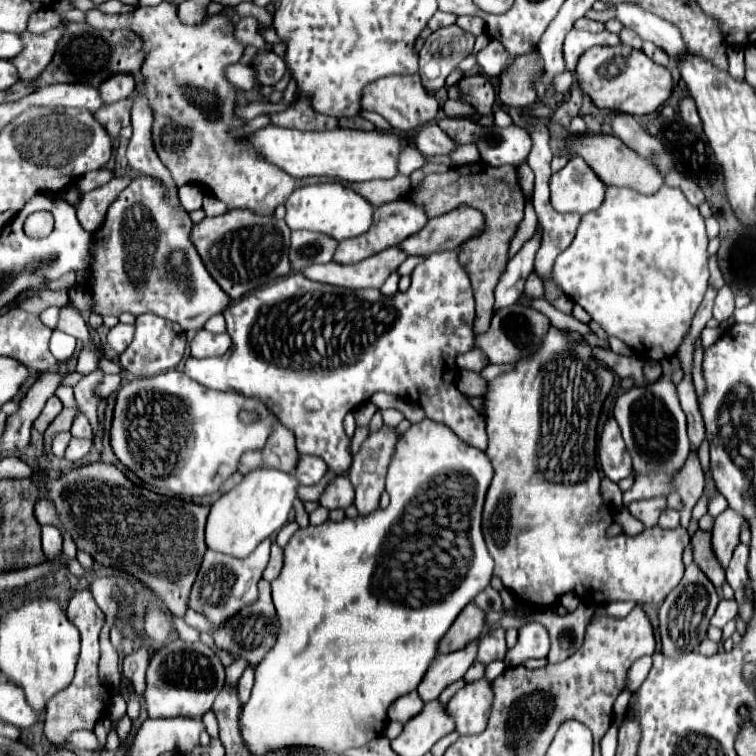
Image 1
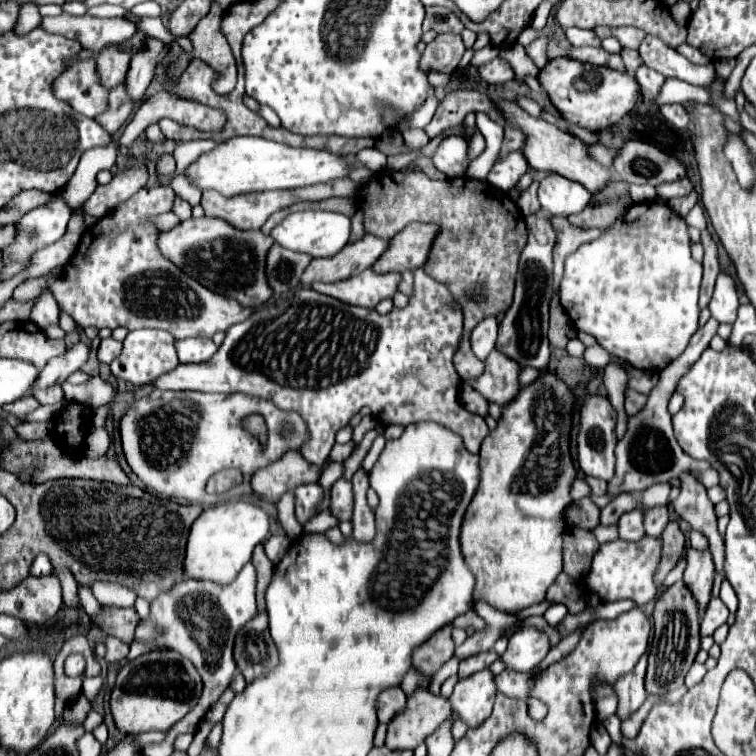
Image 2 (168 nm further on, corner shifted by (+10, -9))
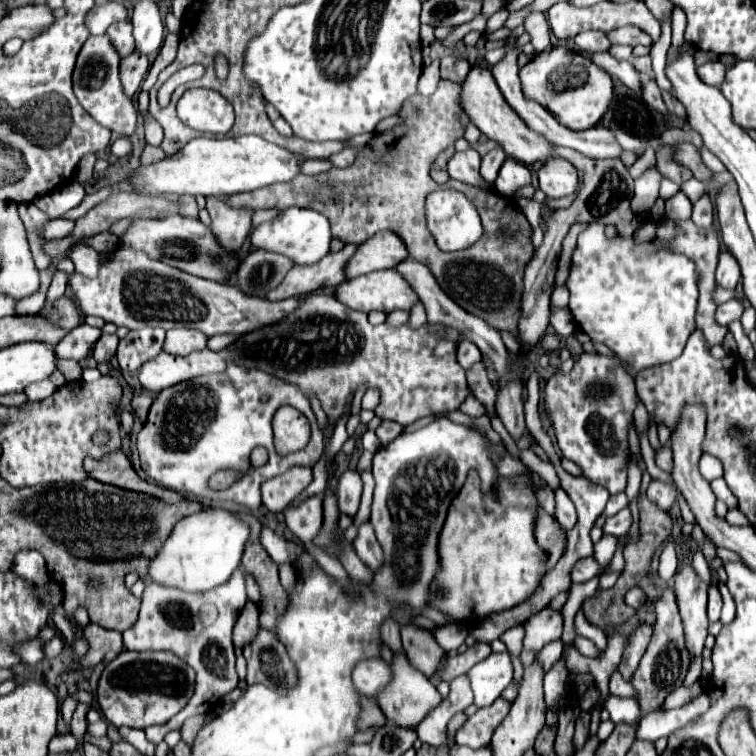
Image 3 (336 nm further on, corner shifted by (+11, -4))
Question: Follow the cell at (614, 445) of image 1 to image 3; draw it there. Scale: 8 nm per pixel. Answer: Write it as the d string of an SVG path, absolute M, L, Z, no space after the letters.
M580 353L568 375L552 375L544 387L546 417L552 421L562 455L582 469L582 477L618 495L626 489L628 429L638 403L634 377L616 357Z

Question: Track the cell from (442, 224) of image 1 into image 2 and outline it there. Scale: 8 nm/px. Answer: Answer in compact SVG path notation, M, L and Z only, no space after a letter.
M413 222L391 238L385 254L373 264L375 272L403 272L425 266L433 238L437 238L441 226Z

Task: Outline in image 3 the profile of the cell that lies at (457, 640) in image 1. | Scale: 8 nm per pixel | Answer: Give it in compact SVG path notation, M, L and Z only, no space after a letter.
M404 625L402 627L402 647L406 651L406 657L414 669L424 673L426 677L432 677L444 651L436 643L434 635L422 627Z

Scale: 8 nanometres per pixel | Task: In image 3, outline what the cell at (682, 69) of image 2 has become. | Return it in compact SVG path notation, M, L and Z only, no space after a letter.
M720 61L706 63L706 65L698 67L698 75L700 75L700 79L702 79L704 83L718 87L718 85L724 81L724 75L726 75L726 65L724 65L724 63L720 63Z

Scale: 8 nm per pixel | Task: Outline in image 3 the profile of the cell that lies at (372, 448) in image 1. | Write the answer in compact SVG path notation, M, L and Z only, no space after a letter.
M370 523L360 525L358 537L354 539L352 545L354 545L354 549L356 549L356 555L362 559L362 563L364 563L368 569L372 569L372 571L380 569L380 561L384 559L384 555L382 555L382 547L378 545L376 535L374 535L374 529L372 529Z

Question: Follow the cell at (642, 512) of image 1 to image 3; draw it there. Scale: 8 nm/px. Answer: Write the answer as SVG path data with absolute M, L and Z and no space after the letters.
M626 507L620 513L608 517L602 531L608 533L608 535L614 535L614 537L624 537L628 533L630 525L632 525L632 515L630 515L630 509Z

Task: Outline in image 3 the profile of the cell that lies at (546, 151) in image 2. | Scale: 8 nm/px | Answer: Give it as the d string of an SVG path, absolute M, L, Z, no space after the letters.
M472 67L460 87L462 87L460 107L468 113L470 123L474 123L488 139L496 141L506 151L506 155L510 155L512 159L522 161L526 165L530 165L534 161L546 161L550 157L552 143L548 143L544 137L540 137L538 133L528 129L524 125L524 121L514 113L514 109L508 103L504 103L504 97L500 93L494 77L490 75L488 67Z

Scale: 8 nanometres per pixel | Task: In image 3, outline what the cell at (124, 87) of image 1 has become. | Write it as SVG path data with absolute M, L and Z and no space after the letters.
M130 19L108 27L108 35L110 35L114 47L118 49L120 57L126 57L126 55L130 55L134 51L134 37L132 37L132 23L130 23Z

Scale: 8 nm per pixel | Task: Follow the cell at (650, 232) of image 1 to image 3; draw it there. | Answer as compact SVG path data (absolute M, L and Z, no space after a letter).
M588 225L578 235L578 245L572 255L574 269L568 279L570 289L570 311L574 315L576 325L588 333L592 341L604 343L614 355L626 361L634 371L642 371L646 367L654 367L660 363L668 363L676 359L696 329L696 267L686 255L676 255L658 247L654 241L634 245L632 237L616 237L606 239L602 227Z

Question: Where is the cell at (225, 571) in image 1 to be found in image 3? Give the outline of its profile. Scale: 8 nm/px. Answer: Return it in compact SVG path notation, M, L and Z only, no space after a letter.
M240 569L232 573L232 577L206 593L184 593L178 589L166 589L162 585L148 583L142 593L142 609L138 621L126 629L124 635L124 647L132 651L172 651L176 657L188 661L192 669L196 671L196 689L188 705L174 715L164 725L146 727L146 737L154 745L164 739L168 731L180 729L182 723L192 717L206 713L212 709L226 693L238 687L238 673L236 673L236 655L232 645L232 627L238 619L240 609L244 607L248 595L244 585L244 575Z

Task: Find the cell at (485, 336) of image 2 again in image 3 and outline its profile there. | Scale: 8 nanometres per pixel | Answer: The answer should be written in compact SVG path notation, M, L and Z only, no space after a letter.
M462 339L458 343L458 363L462 365L462 369L466 369L466 371L472 369L480 359L482 359L480 349L476 349L476 345L472 341Z

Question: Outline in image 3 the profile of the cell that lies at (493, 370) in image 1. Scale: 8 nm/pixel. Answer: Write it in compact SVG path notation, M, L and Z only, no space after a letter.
M550 307L550 325L559 337L568 337L575 329L574 319L568 307L552 309Z

